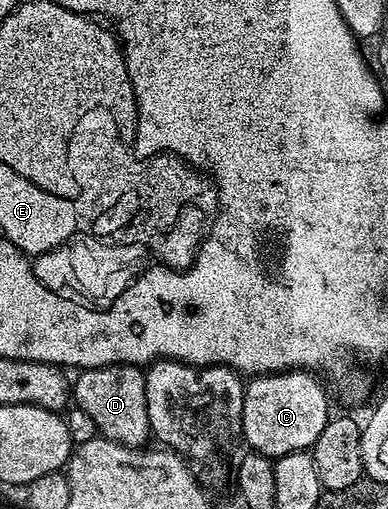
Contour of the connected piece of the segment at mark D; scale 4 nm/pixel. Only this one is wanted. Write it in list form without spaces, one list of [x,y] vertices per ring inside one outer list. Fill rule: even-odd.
[[[113,364],[103,368],[83,368],[72,380],[72,400],[80,409],[93,418],[99,433],[107,440],[115,440],[129,448],[142,448],[145,440],[151,439],[150,423],[148,422],[148,398],[146,397],[146,374],[136,364]]]

